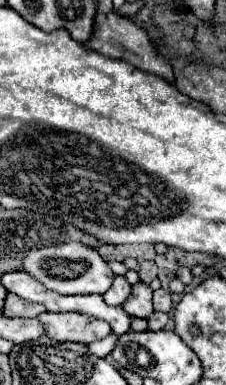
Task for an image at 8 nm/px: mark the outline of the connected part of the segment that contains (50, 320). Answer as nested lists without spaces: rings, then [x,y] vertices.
[[[42,313],[38,319],[44,323],[46,335],[56,341],[92,343],[112,331],[106,321],[82,313]]]

